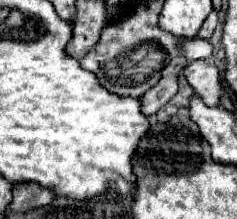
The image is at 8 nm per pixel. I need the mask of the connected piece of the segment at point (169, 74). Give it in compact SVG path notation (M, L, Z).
M174 57L162 71L162 79L140 99L140 111L150 117L156 115L178 91L178 73L188 61L184 57Z

